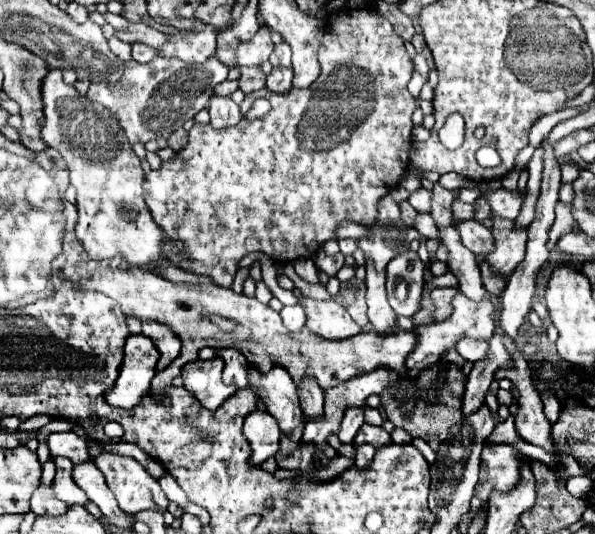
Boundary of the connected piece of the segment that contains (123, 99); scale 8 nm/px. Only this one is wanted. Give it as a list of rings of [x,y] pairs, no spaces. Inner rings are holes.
[[[215,56],[195,66],[185,64],[177,58],[153,58],[147,64],[131,60],[125,64],[121,80],[117,80],[115,84],[91,84],[87,98],[101,102],[117,116],[131,144],[149,142],[159,136],[169,138],[169,134],[181,128],[185,120],[193,120],[199,110],[207,108],[207,102],[213,96],[213,86],[225,82],[227,72],[229,68]]]

